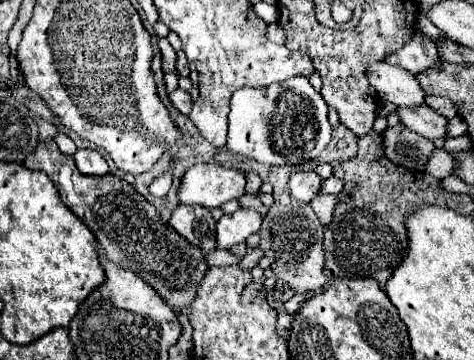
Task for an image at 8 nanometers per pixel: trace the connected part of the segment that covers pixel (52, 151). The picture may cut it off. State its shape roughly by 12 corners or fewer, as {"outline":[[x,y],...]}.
{"outline":[[39,141],[23,161],[29,169],[45,171],[57,183],[59,167],[67,157],[55,143]]}

